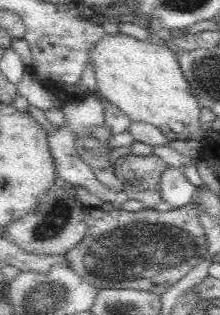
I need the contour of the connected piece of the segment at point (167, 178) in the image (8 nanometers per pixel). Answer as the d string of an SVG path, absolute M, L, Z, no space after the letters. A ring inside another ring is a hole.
M166 165L159 180L161 194L168 208L181 208L193 202L196 187L189 182L182 169Z

